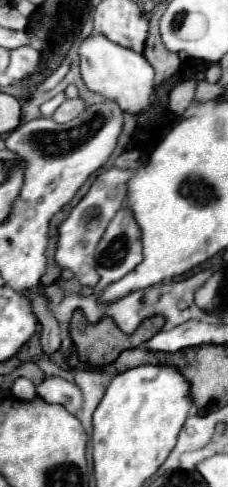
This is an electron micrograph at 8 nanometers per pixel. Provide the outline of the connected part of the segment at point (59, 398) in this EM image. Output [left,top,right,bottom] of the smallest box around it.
[37,378,83,414]

